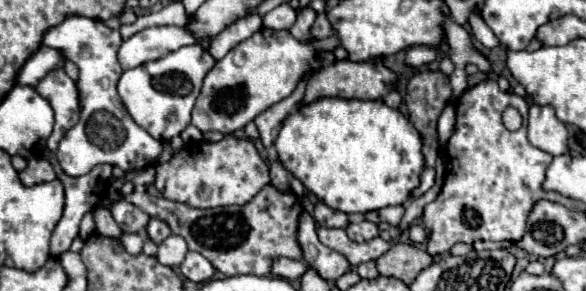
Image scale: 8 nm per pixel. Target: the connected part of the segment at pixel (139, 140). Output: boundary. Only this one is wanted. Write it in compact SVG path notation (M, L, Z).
M68 16L62 24L50 28L44 38L44 46L60 50L68 60L72 60L78 70L78 92L80 92L80 120L74 128L66 132L58 148L58 162L68 176L88 174L96 164L112 164L126 170L146 168L156 164L162 154L162 142L152 138L144 128L140 128L130 114L126 112L116 84L120 80L122 68L116 58L116 52L122 44L122 36L116 30L110 30L100 20L84 16Z

